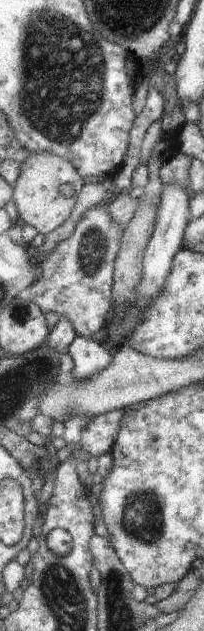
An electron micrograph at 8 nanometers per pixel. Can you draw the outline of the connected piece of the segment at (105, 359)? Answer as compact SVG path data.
M79 336L69 348L75 363L74 377L79 381L89 381L97 373L109 369L114 357L101 343L93 338Z

